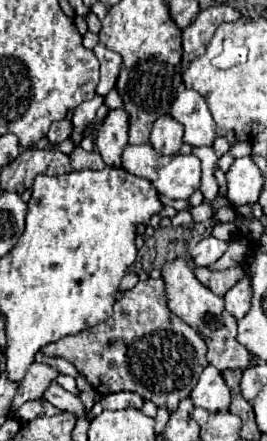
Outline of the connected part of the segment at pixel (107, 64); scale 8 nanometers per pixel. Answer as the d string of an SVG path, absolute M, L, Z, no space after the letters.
M98 44L94 48L94 54L100 60L100 82L98 82L96 94L106 96L116 86L118 72L122 66L122 56L118 56L118 52L108 50L104 44Z

